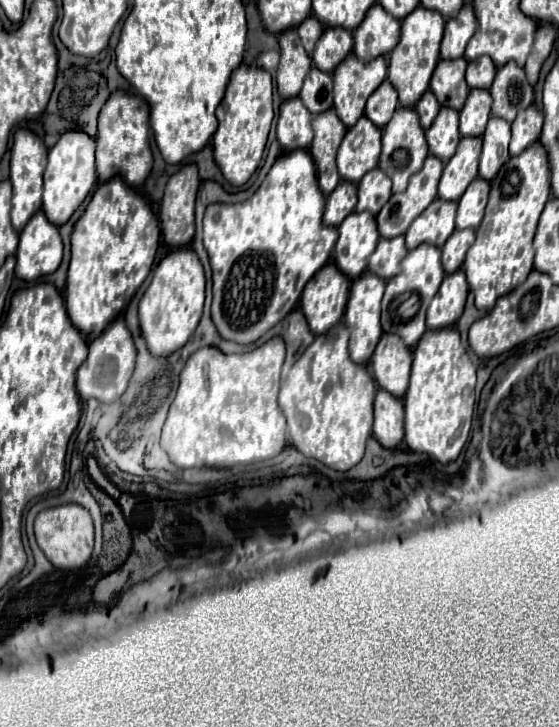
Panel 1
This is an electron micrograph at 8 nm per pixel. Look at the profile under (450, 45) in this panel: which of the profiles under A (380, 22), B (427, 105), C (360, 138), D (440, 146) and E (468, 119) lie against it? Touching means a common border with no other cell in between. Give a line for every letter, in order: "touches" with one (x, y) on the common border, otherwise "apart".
A: apart
B: apart
C: apart
D: apart
E: apart

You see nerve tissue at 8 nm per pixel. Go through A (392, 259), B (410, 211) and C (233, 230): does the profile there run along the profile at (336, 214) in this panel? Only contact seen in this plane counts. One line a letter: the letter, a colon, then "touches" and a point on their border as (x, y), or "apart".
A: apart
B: apart
C: touches (322, 217)

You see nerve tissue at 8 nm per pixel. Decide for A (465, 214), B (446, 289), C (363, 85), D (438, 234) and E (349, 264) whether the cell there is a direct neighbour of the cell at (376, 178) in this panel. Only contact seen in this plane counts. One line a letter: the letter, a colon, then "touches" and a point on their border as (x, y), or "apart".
A: apart
B: apart
C: apart
D: apart
E: touches (365, 211)

